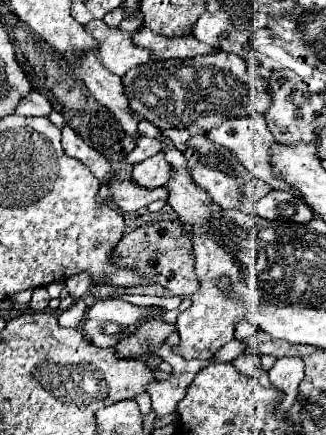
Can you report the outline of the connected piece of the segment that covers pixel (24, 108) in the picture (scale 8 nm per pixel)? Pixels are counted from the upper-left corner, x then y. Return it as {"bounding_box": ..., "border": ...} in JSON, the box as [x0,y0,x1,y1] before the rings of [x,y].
{"bounding_box":[17,91,53,117],"border":[[[31,91],[25,99],[21,99],[17,107],[17,115],[25,115],[25,117],[49,117],[51,111],[53,105],[47,101],[47,97],[43,97],[37,91]]]}

